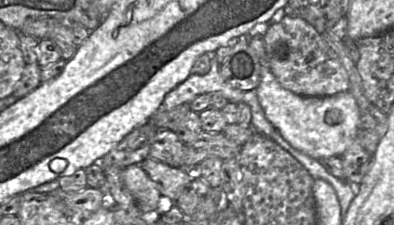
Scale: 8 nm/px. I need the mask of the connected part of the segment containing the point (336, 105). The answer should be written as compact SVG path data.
M264 28L253 32L248 44L260 59L261 81L256 93L266 118L291 146L306 155L317 160L340 157L357 140L360 116L355 98L349 91L332 96L305 97L282 87L268 66L263 32Z

